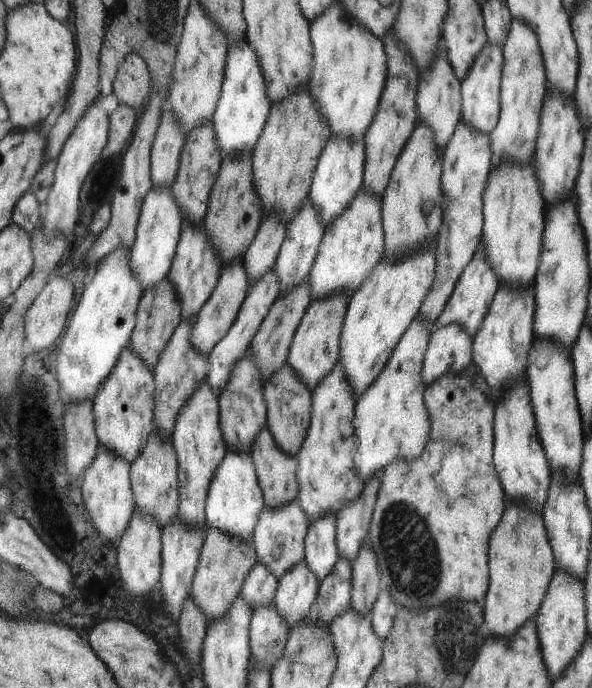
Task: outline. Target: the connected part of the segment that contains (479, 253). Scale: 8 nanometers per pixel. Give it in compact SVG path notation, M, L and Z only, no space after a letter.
M480 240L480 246L478 250L474 252L474 257L464 273L460 277L456 289L452 290L451 298L444 306L443 314L436 318L436 327L444 328L444 326L458 324L462 326L470 336L476 336L478 328L482 326L488 310L490 310L490 304L494 300L494 294L498 290L499 279L496 276L496 272L492 270L492 266L488 266L488 260L486 254L484 254L484 240Z

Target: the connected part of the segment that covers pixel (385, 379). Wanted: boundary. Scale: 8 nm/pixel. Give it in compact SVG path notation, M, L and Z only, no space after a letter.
M417 317L404 332L404 337L394 346L378 378L355 401L356 474L360 474L365 485L376 472L384 474L392 462L400 458L414 460L426 448L430 420L426 416L428 408L424 402L424 393L427 387L422 372L423 358L431 342L432 330L434 324Z

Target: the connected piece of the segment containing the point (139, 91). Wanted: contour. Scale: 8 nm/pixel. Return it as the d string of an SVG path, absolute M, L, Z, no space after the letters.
M130 53L118 68L112 94L118 103L137 111L150 97L151 82L151 74L144 59L138 53Z

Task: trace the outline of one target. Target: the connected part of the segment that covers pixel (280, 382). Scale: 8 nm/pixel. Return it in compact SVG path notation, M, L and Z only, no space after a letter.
M284 364L278 372L274 372L268 378L262 391L264 398L267 399L267 424L268 430L272 432L272 438L286 454L297 456L311 424L313 400L310 388L298 378L298 374L292 370L290 364Z

